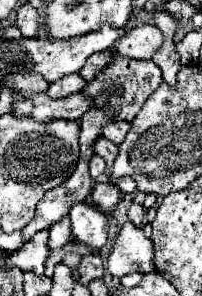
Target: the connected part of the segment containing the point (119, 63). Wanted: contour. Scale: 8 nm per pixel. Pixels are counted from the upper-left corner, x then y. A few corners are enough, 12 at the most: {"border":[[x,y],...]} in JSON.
{"border":[[115,54],[83,92],[131,122],[163,82],[153,62]]}

